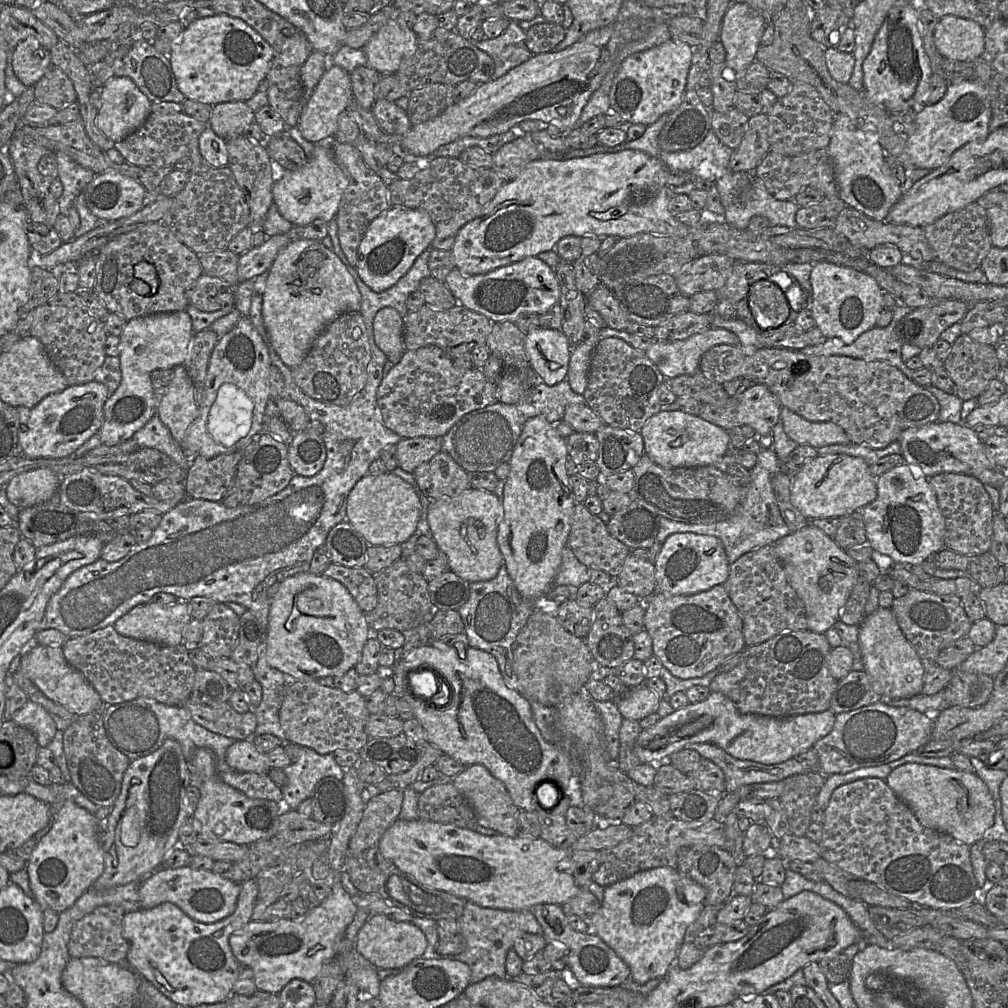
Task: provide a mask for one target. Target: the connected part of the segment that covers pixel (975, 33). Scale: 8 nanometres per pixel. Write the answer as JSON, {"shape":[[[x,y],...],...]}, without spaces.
{"shape":[[[947,15],[937,21],[934,41],[944,57],[956,61],[973,61],[984,52],[985,29],[973,20]]]}

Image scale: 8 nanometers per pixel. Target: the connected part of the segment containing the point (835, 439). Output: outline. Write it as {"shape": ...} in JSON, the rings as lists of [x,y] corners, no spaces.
{"shape":[[[782,406],[780,420],[787,436],[798,445],[810,445],[815,449],[832,444],[849,444],[846,432],[832,422],[812,422]]]}

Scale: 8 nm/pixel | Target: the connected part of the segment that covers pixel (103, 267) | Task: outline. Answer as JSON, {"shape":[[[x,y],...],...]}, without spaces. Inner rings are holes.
{"shape":[[[147,223],[135,230],[119,235],[102,246],[97,252],[97,280],[93,290],[104,303],[109,312],[116,313],[126,321],[152,314],[184,311],[189,306],[186,296],[195,281],[203,274],[199,255],[181,242],[163,223]],[[141,261],[153,264],[156,268],[159,288],[155,295],[142,296],[132,289],[135,265]]]}

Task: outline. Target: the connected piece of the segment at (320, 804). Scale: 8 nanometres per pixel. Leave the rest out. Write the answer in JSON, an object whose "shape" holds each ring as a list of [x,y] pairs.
{"shape":[[[325,777],[315,786],[311,819],[319,823],[337,824],[345,815],[347,796],[341,780]]]}

